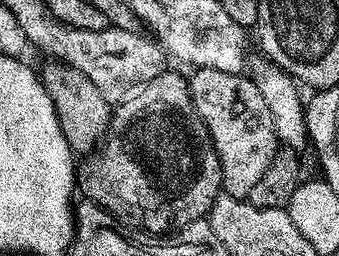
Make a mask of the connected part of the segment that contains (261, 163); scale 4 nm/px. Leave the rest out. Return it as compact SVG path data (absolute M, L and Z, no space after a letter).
M194 69L191 74L188 77L190 94L210 142L218 152L225 196L249 198L252 187L260 183L280 148L272 111L268 111L268 103L260 95L258 82L242 73Z

